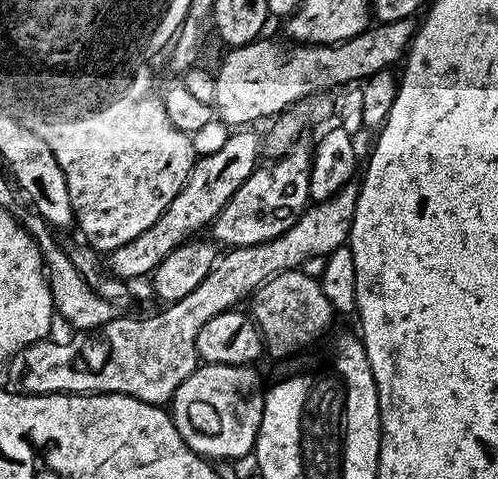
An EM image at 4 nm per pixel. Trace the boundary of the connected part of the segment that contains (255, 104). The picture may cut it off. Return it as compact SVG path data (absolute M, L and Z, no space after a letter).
M405 18L378 22L359 30L356 36L330 46L273 42L262 36L246 46L227 49L226 59L214 74L213 107L217 117L231 128L246 128L258 124L254 122L261 118L273 119L313 94L334 92L337 86L346 88L361 83L382 70L390 70L394 65L397 67L405 59L415 29L415 19Z

